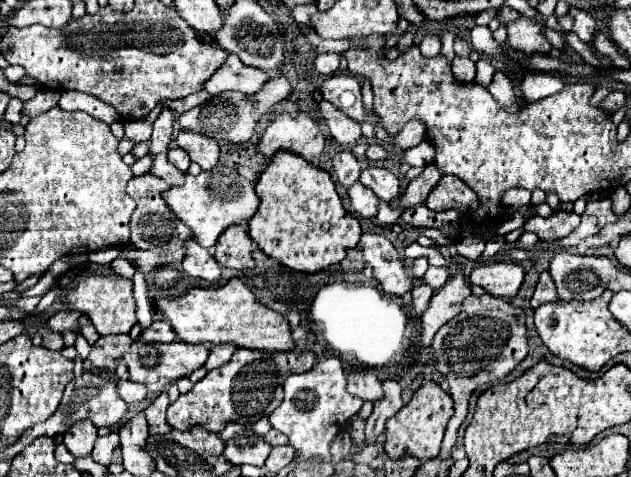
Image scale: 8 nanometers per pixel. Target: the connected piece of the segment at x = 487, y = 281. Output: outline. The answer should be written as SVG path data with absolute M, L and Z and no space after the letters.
M497 262L485 268L473 268L469 274L471 284L481 286L487 294L497 298L513 298L521 288L525 270L515 262Z

